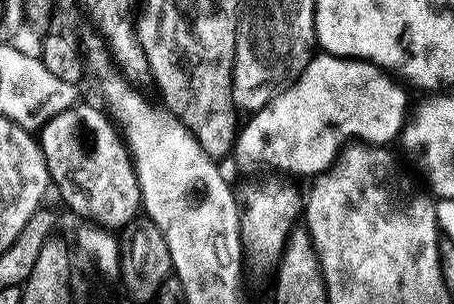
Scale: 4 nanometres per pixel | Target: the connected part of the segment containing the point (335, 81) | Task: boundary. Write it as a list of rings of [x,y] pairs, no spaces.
[[[313,54],[300,78],[277,90],[249,123],[239,128],[238,151],[256,163],[273,163],[280,171],[315,177],[331,167],[349,141],[388,145],[399,136],[409,110],[408,95],[399,85],[373,63]]]

